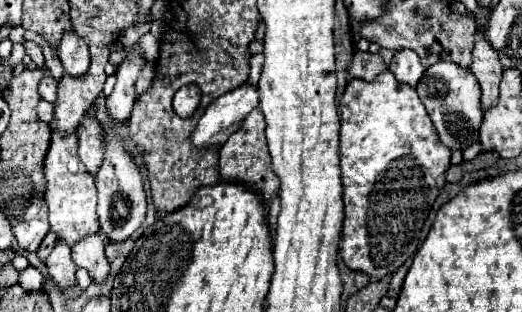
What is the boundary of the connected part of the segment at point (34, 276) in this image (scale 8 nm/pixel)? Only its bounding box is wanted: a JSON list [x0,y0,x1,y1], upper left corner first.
[18,267,42,291]

